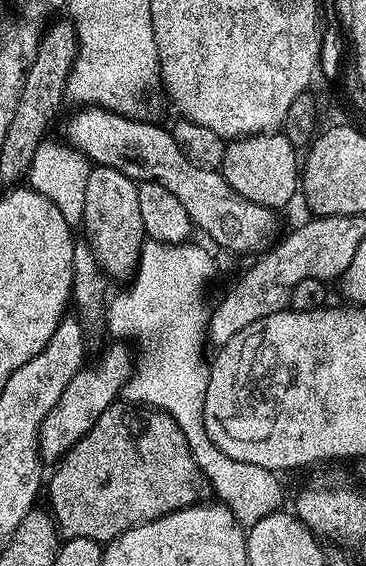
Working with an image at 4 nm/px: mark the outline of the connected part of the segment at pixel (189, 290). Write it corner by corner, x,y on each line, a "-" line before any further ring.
146,238
141,246
141,256
137,262
137,270
131,276
131,284
126,291
121,291
117,296
110,298
103,320
104,326
109,326
112,338
117,341
130,341
138,339
141,342
141,356
136,356
135,370
130,374
129,380
121,390
120,398
129,405
140,405
145,409
165,411
179,425
183,431
183,437
187,439
187,445
195,459
195,465
203,473
208,490
213,491
218,500
225,504
227,509
239,520
242,527
248,529
254,527
263,517
273,515
282,510
281,483
274,472
263,469
259,465
247,465
243,461
235,461
223,453
207,437
207,429
203,425
203,401
207,397
207,385
209,373
206,364
201,364
201,350
207,347
207,324
210,312
205,311
201,304
201,290
209,283
209,278
217,271
217,263
213,255
208,251
208,246
200,247
194,241
186,241
182,244
160,243
151,238

